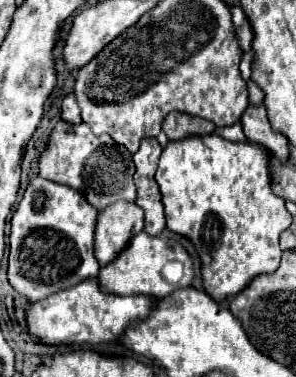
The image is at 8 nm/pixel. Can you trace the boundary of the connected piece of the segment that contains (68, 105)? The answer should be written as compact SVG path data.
M67 95L63 99L63 107L61 107L61 119L67 121L67 123L81 123L81 115L79 115L79 107L77 107L77 101L75 101L75 95Z

